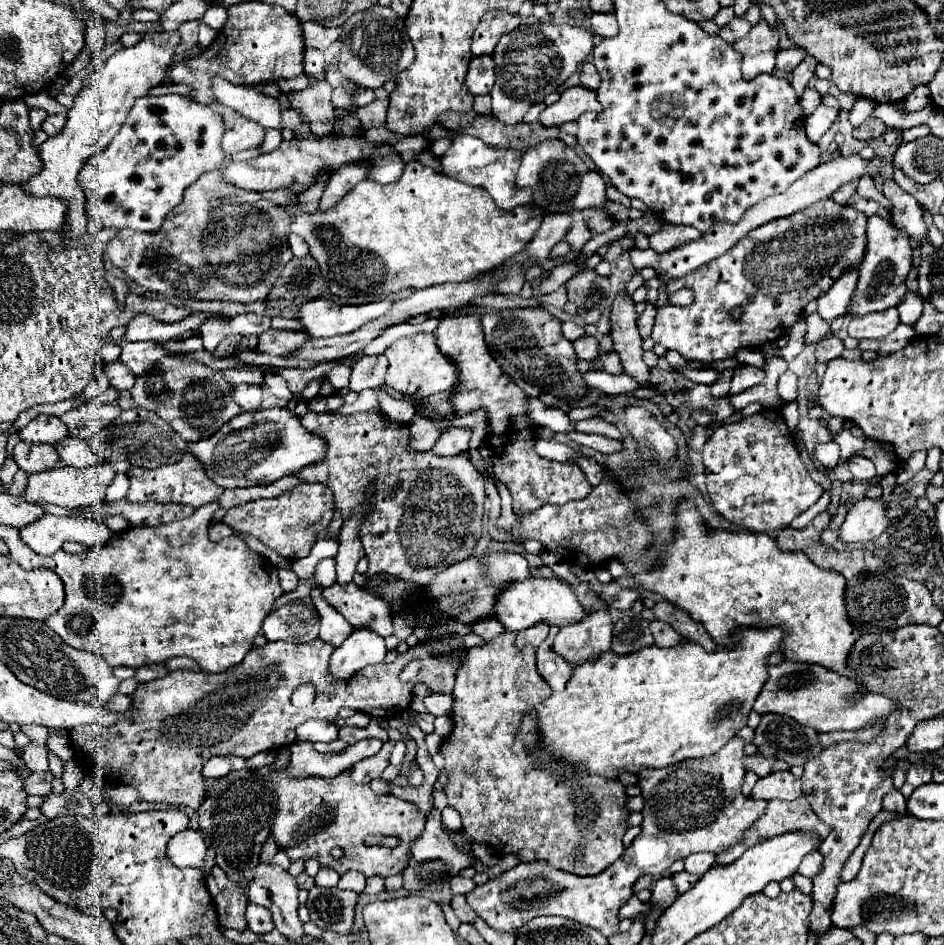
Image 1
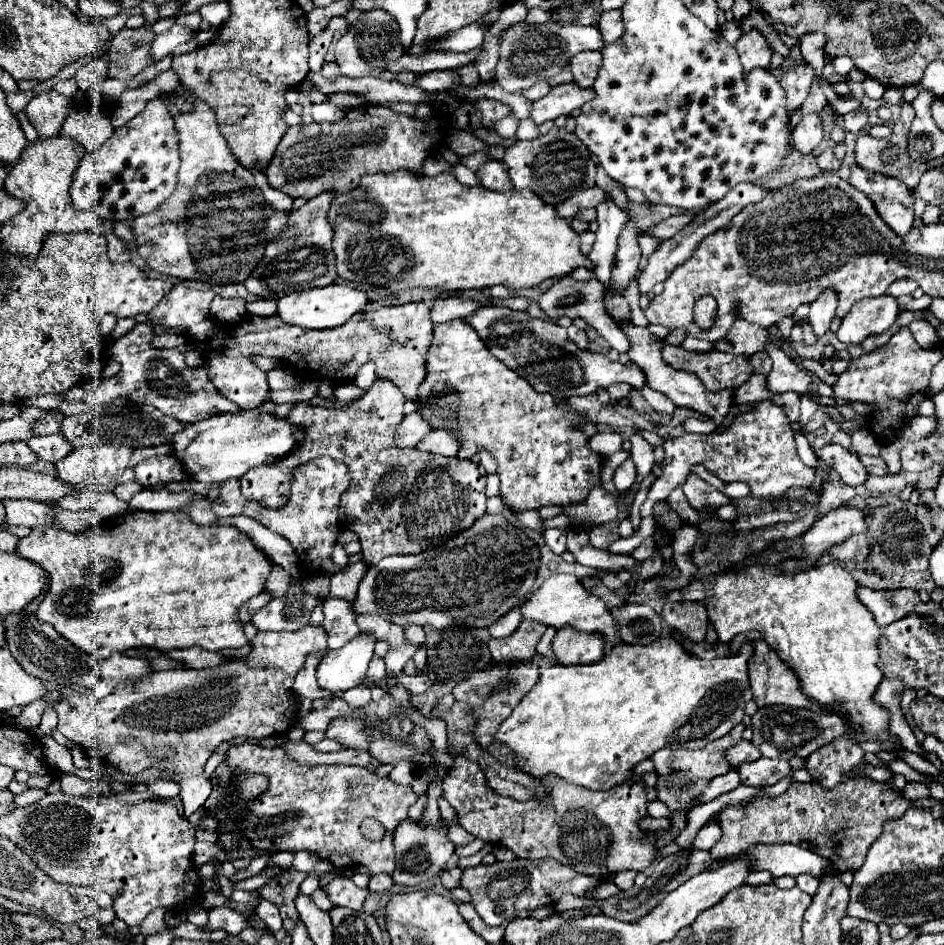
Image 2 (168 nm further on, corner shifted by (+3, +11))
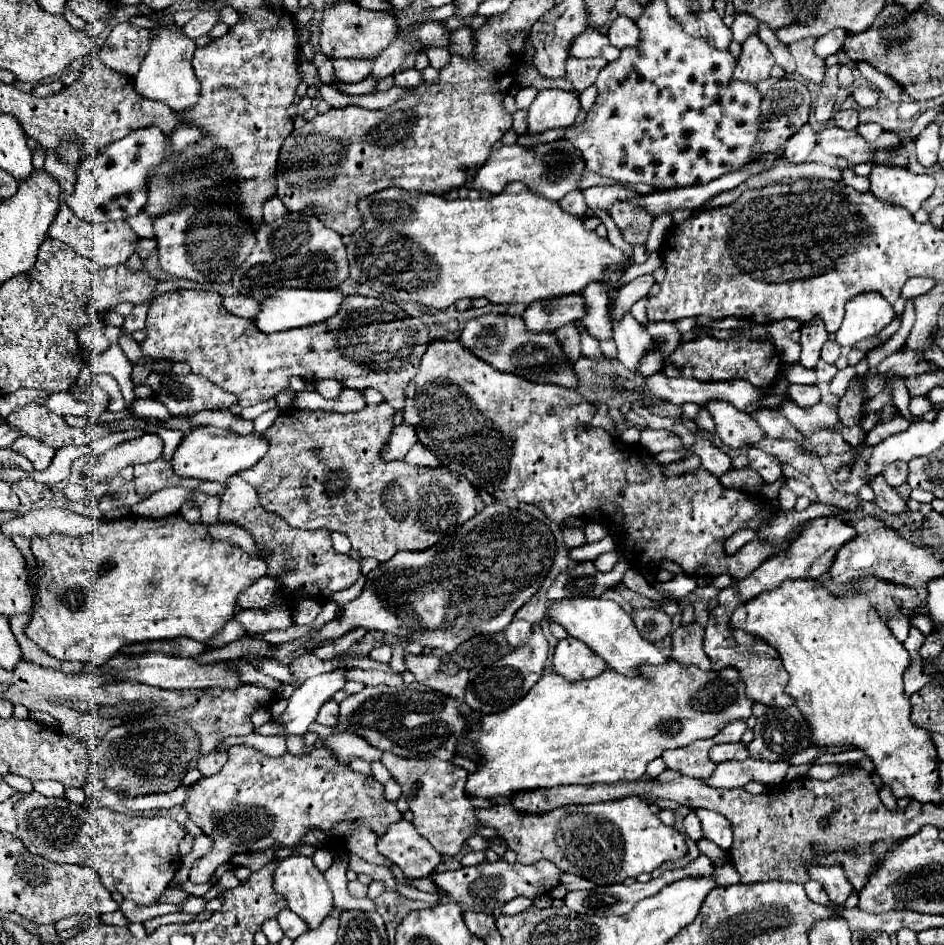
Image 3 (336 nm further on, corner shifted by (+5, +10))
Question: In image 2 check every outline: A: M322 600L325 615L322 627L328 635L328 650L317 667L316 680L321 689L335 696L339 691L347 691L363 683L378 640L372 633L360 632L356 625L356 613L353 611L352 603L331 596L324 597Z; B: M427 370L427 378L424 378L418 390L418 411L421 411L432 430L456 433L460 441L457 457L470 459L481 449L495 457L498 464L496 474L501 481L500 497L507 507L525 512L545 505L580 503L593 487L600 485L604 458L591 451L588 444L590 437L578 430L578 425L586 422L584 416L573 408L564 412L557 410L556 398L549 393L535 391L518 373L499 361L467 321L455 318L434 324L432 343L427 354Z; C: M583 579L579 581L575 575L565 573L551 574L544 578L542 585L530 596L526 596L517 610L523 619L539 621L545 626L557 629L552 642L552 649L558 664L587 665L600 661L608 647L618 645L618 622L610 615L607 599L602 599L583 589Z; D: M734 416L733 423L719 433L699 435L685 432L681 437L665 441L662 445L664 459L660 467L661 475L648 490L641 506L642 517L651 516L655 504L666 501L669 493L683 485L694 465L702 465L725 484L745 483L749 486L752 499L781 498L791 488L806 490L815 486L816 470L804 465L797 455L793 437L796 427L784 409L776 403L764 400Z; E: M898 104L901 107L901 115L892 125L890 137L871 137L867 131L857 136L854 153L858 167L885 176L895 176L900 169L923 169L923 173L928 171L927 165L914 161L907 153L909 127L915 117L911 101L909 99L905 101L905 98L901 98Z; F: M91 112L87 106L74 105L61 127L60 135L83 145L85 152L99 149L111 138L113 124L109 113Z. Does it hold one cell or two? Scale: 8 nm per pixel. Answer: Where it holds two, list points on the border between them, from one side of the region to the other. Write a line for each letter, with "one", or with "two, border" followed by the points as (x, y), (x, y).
A: two, border (359, 633), (337, 648), (328, 650)
B: one
C: two, border (557, 630), (568, 624), (580, 631), (598, 631), (603, 636), (607, 647)
D: one
E: one
F: one

